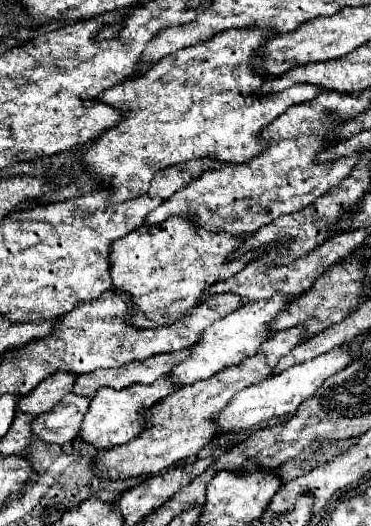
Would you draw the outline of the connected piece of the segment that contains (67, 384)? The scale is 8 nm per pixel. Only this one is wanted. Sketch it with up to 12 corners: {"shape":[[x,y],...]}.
{"shape":[[54,373],[20,397],[18,411],[50,411],[72,391],[74,373]]}

